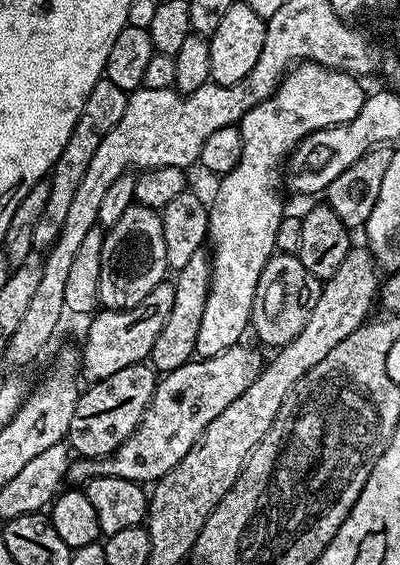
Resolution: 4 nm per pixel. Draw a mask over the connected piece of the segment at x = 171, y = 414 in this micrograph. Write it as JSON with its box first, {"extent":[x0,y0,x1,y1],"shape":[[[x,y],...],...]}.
{"extent":[67,345,265,485],"shape":[[[236,345],[225,353],[217,353],[208,359],[192,358],[190,363],[166,372],[156,382],[155,392],[141,417],[139,427],[124,441],[112,455],[103,459],[76,458],[68,466],[67,476],[75,485],[86,484],[97,475],[121,477],[144,485],[164,479],[169,472],[193,449],[193,445],[205,433],[209,421],[220,413],[261,374],[265,366],[265,355],[258,346]]]}

